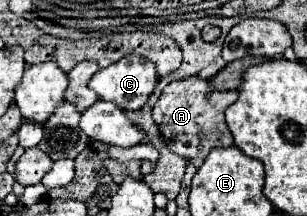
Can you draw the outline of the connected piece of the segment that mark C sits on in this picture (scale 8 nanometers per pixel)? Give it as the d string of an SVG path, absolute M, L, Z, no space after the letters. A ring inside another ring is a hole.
M126 56L120 62L114 62L114 66L98 70L88 86L100 100L118 104L128 112L140 110L148 102L156 80L156 68L150 60Z

